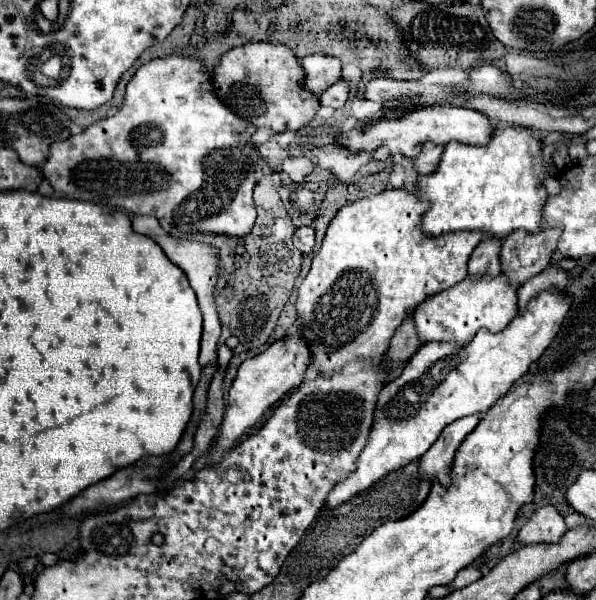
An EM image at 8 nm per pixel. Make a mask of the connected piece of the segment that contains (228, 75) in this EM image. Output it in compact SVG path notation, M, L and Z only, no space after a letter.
M254 42L226 52L214 66L212 84L216 96L234 114L250 120L256 128L272 128L274 132L298 132L306 128L320 108L316 96L304 88L304 70L298 58L284 44Z

